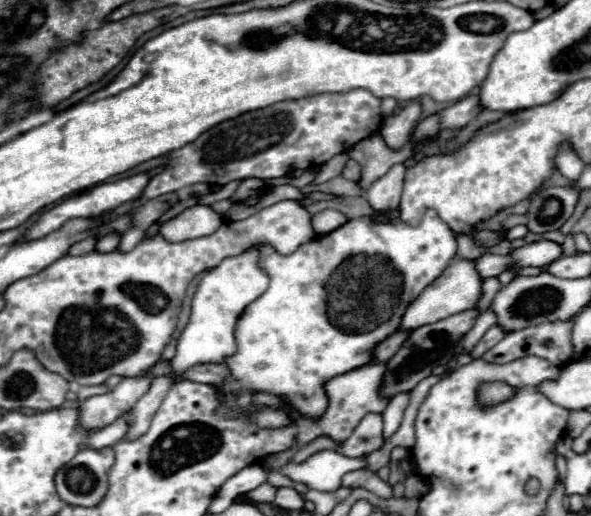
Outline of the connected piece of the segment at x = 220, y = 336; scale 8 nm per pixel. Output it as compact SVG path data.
M244 251L236 257L226 257L218 267L202 275L198 291L192 299L192 315L178 339L176 355L172 357L172 371L184 373L196 363L222 363L236 353L234 327L236 319L248 303L258 299L268 289L268 275L258 267L258 253Z

